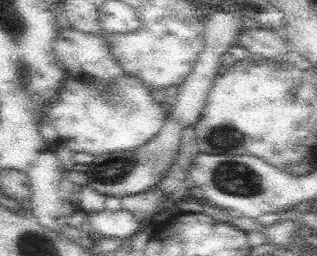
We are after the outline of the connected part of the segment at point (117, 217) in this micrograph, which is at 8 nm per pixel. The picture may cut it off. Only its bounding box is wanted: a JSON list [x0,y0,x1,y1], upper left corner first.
[86,207,142,239]

